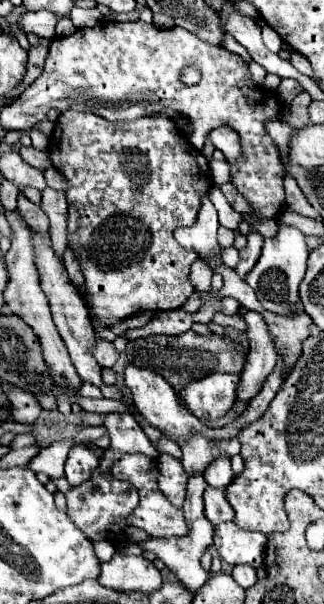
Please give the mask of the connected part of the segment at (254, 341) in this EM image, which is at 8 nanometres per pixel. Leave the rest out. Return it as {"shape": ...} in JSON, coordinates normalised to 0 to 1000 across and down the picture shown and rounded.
{"shape":[[[762,515],[750,522],[762,535],[762,561],[769,561],[769,584],[756,608],[744,614],[744,631],[731,644],[738,664],[769,664],[787,657],[824,627],[824,621],[843,614],[855,598],[855,575],[843,571],[843,555],[830,551],[818,528],[793,515]]]}

